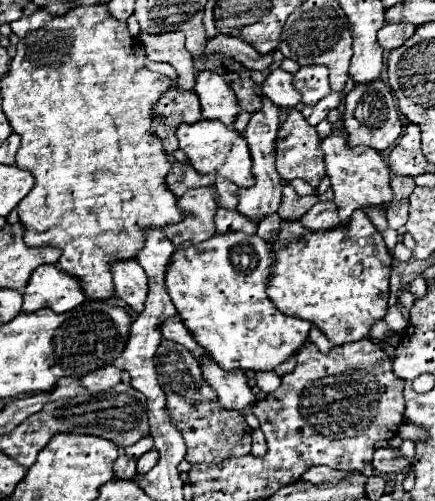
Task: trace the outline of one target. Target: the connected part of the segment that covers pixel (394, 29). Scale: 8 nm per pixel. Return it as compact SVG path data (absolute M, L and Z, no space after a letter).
M385 24L379 32L377 32L377 40L381 44L381 48L385 52L401 46L407 38L411 38L415 32L415 26L409 24Z

